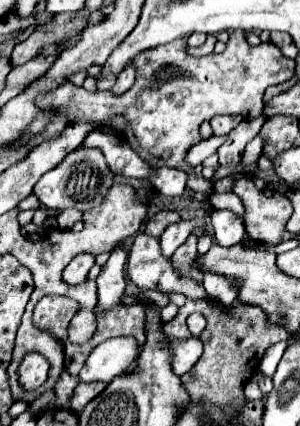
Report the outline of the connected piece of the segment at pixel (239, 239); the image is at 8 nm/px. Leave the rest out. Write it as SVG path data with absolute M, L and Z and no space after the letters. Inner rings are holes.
M212 210L210 224L214 228L214 236L220 246L242 244L246 238L246 226L242 218L230 210Z

